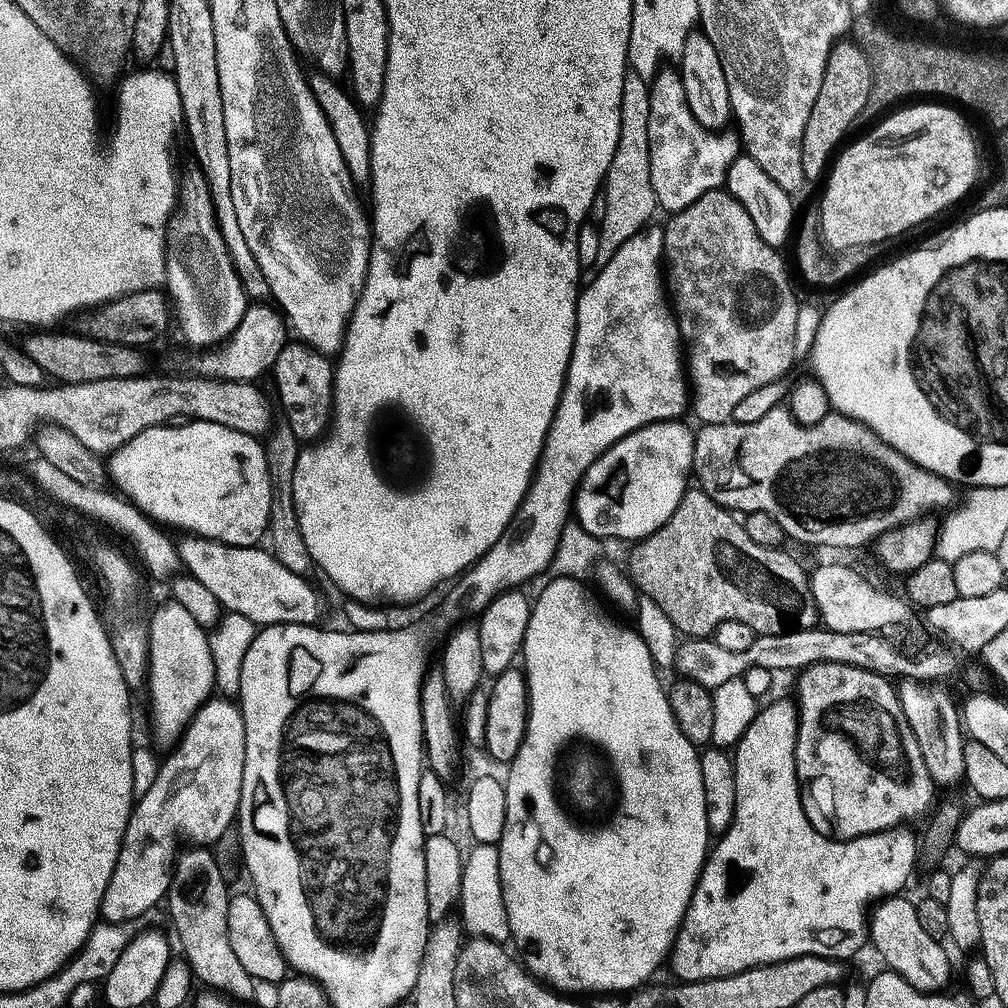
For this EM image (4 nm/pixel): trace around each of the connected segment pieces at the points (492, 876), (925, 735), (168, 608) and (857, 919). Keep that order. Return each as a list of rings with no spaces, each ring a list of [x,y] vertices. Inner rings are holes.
[[[476,844],[473,852],[467,853],[462,874],[462,890],[458,905],[458,916],[469,937],[477,940],[493,940],[507,945],[512,940],[510,918],[506,910],[506,898],[502,890],[502,866],[500,850],[495,844]]]
[[[904,682],[899,685],[900,705],[908,724],[918,739],[922,758],[930,771],[931,780],[939,789],[952,788],[965,781],[965,750],[967,748],[963,721],[958,719],[958,708],[952,705],[944,686],[925,686],[920,682]]]
[[[167,602],[148,624],[148,682],[146,696],[152,699],[152,732],[160,744],[179,744],[198,710],[217,691],[216,667],[209,633],[180,604]]]
[[[791,699],[780,700],[777,704],[761,707],[759,714],[754,718],[750,730],[741,738],[734,748],[734,761],[737,778],[737,810],[733,824],[728,832],[719,837],[720,845],[711,849],[709,858],[704,863],[704,872],[700,875],[698,886],[692,895],[692,905],[684,916],[684,923],[680,925],[680,933],[676,936],[676,942],[670,957],[670,968],[677,976],[677,981],[685,984],[701,984],[707,980],[717,980],[727,976],[737,976],[743,972],[749,972],[751,968],[761,968],[762,965],[777,964],[782,961],[790,961],[798,957],[825,957],[828,960],[849,962],[864,946],[867,945],[868,921],[870,909],[873,904],[883,899],[889,899],[899,895],[909,882],[916,860],[918,858],[918,844],[915,838],[908,832],[909,829],[892,829],[888,832],[879,832],[877,835],[860,836],[852,840],[834,840],[831,837],[822,836],[806,818],[805,808],[801,802],[800,780],[797,778],[796,739],[800,729],[798,708]]]

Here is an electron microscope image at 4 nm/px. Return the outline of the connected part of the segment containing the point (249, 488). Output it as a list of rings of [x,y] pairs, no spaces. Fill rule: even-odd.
[[[201,420],[151,428],[110,457],[110,480],[157,525],[169,524],[181,528],[184,534],[217,540],[235,548],[255,548],[260,539],[265,539],[272,509],[272,479],[265,445],[255,436]]]

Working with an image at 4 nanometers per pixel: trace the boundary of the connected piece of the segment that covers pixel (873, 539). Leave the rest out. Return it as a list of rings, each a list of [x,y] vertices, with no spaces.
[[[784,406],[772,408],[770,414],[766,414],[766,418],[762,418],[762,422],[754,422],[753,424],[729,422],[727,424],[710,424],[701,427],[696,437],[694,476],[695,479],[700,479],[700,482],[698,482],[699,487],[707,492],[709,498],[715,504],[719,504],[720,507],[728,509],[733,514],[761,512],[762,515],[769,516],[790,539],[797,540],[800,544],[809,544],[812,548],[864,548],[867,544],[872,546],[888,532],[893,532],[912,521],[932,514],[928,512],[940,512],[943,508],[948,507],[948,509],[951,509],[957,503],[957,489],[953,485],[942,479],[942,477],[926,471],[922,466],[918,466],[910,458],[898,454],[898,450],[894,450],[894,446],[882,442],[882,438],[878,438],[878,434],[874,430],[867,428],[862,422],[852,420],[849,416],[833,414],[827,416],[822,422],[818,422],[818,426],[807,428],[798,423],[792,417],[791,411]]]

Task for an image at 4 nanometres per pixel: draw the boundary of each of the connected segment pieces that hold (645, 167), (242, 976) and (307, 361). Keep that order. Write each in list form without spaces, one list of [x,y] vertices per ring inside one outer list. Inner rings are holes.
[[[629,71],[626,82],[620,90],[620,141],[618,150],[612,156],[612,165],[604,178],[603,190],[606,194],[607,213],[599,225],[601,250],[597,269],[610,266],[610,258],[634,238],[644,228],[653,223],[652,215],[658,212],[654,182],[650,178],[650,110],[652,109],[652,89],[649,81],[638,73]]]
[[[192,846],[189,847],[189,852],[181,851],[176,857],[176,866],[172,873],[172,889],[168,892],[168,898],[166,901],[166,909],[172,915],[172,924],[176,927],[175,939],[178,941],[180,939],[180,944],[184,947],[184,952],[182,952],[183,959],[188,961],[188,964],[192,967],[192,975],[197,981],[200,980],[204,983],[203,987],[205,989],[211,990],[213,992],[220,992],[223,996],[229,996],[230,999],[236,1001],[237,1005],[244,1006],[248,1004],[256,996],[256,988],[258,989],[257,980],[250,974],[246,974],[246,966],[242,966],[241,960],[238,958],[238,954],[234,954],[234,945],[230,943],[230,906],[232,905],[232,896],[230,891],[228,892],[228,884],[224,881],[224,872],[220,869],[220,864],[216,861],[215,851],[209,850],[204,846]]]
[[[292,342],[287,345],[281,352],[274,369],[276,376],[276,392],[280,395],[280,404],[278,406],[284,410],[287,425],[291,428],[297,438],[300,439],[301,445],[312,446],[317,442],[323,441],[326,433],[331,429],[334,419],[334,364],[327,356],[321,352],[316,352],[309,348],[303,342]]]

